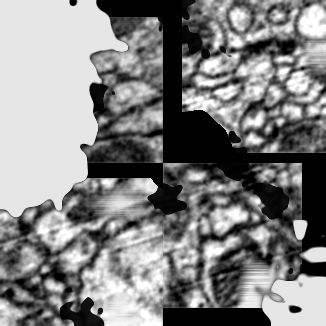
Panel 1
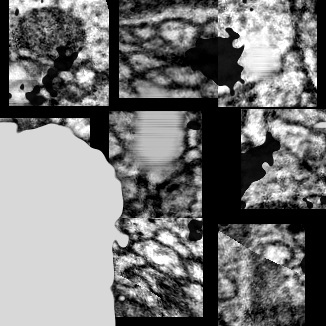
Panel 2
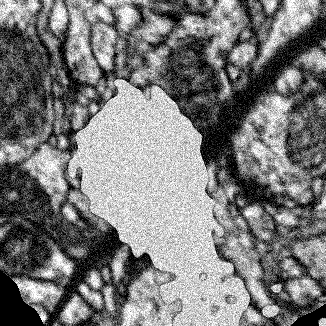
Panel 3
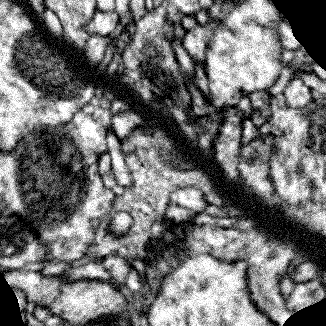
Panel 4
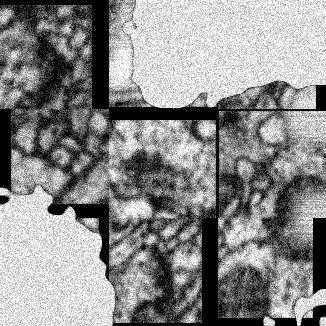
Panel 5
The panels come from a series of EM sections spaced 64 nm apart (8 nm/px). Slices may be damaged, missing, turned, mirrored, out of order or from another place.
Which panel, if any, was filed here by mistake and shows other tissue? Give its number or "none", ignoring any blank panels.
none

